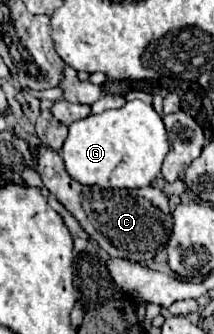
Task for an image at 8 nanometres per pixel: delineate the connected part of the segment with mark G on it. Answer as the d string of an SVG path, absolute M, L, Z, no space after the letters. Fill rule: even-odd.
M129 101L121 109L103 111L71 123L69 137L61 147L67 173L81 185L97 185L101 189L133 189L151 185L151 181L161 173L161 163L167 153L167 129L159 113L143 101Z

